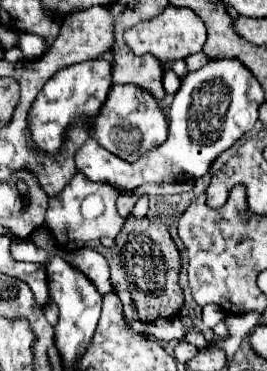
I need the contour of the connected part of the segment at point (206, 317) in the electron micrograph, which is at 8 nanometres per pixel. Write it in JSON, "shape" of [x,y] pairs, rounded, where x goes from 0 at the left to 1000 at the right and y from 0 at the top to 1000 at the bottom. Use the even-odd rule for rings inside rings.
{"shape":[[[772,822],[764,833],[757,833],[757,865],[764,865],[764,876],[772,881],[801,881],[809,871],[824,871],[839,860],[839,838],[831,833],[816,833],[816,822]]]}

